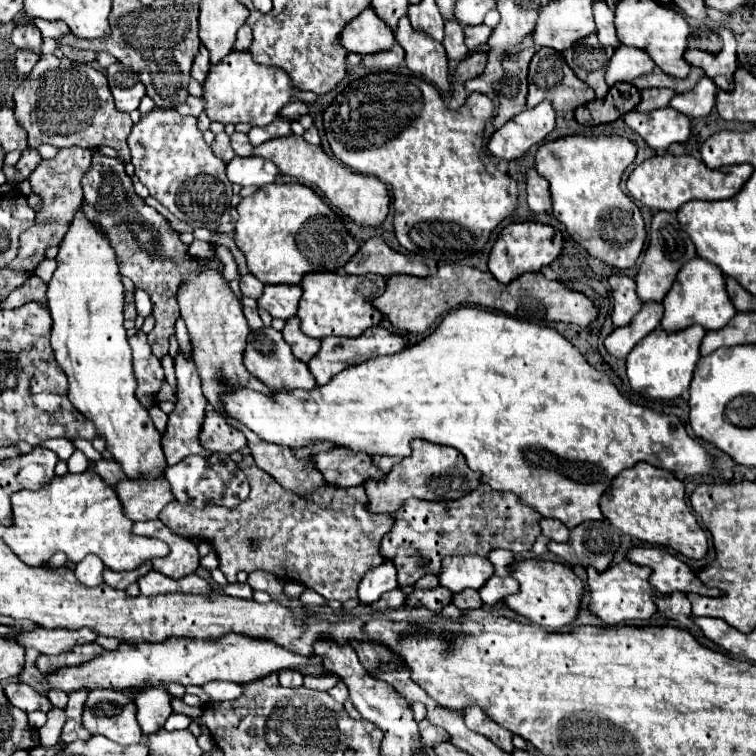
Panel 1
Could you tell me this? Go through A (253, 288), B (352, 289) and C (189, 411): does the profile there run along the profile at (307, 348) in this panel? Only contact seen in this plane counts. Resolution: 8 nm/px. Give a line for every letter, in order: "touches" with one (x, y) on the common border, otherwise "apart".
A: apart
B: touches (304, 331)
C: apart

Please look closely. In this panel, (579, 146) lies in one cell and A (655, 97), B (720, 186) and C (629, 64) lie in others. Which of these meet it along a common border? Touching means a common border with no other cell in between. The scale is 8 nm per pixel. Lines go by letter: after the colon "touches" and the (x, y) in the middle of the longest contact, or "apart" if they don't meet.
A: apart
B: touches (632, 199)
C: apart

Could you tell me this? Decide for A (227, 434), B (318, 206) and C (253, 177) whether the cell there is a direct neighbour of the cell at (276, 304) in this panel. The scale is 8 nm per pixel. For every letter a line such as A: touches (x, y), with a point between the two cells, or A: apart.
A: apart
B: touches (282, 284)
C: apart

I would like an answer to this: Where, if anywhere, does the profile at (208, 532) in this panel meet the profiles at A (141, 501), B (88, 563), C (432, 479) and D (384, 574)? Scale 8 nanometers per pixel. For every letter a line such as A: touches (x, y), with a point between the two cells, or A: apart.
A: touches (164, 506)
B: apart
C: touches (367, 504)
D: touches (364, 575)

